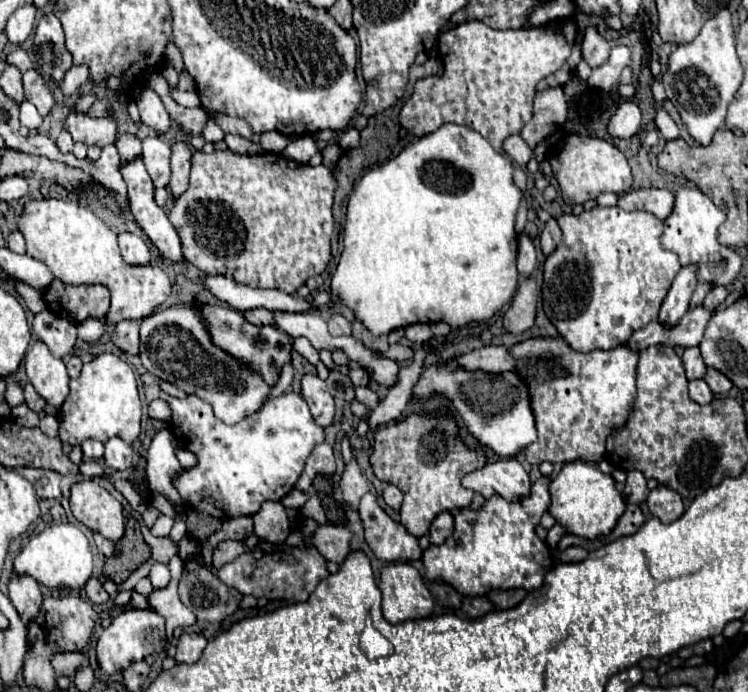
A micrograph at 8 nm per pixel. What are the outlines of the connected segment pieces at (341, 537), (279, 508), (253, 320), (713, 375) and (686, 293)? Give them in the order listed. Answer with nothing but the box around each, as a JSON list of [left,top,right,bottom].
[[310,524,352,564],[252,502,292,544],[244,308,274,326],[704,368,732,394],[660,264,698,324]]

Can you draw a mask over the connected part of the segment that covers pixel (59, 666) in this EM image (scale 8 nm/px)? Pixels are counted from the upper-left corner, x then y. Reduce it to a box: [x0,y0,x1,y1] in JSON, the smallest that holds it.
[52,652,84,676]

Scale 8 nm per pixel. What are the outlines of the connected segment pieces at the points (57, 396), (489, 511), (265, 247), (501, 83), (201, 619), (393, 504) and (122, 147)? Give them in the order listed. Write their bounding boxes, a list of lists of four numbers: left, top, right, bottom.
[[24,340,70,408],[422,478,554,596],[170,150,334,292],[400,18,576,152],[178,562,242,638],[382,484,402,512],[116,134,142,163]]

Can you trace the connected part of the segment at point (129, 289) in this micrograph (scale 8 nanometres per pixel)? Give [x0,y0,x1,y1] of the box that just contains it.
[18,198,172,343]

